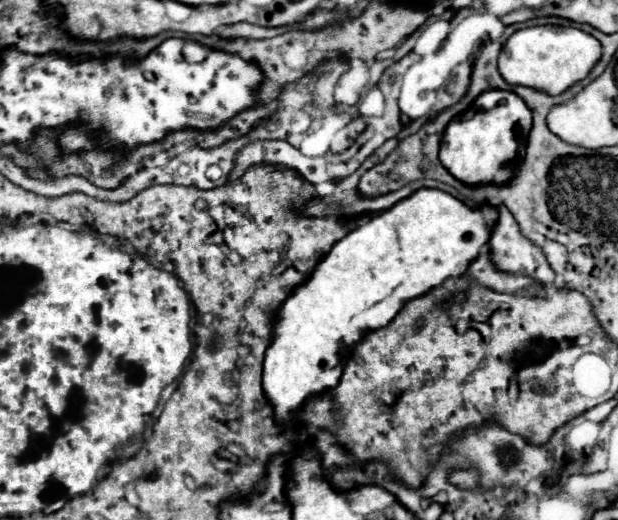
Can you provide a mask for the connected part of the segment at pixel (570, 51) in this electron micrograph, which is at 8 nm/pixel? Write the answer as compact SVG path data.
M533 26L517 30L501 50L499 72L511 86L535 88L547 96L559 96L573 84L585 80L595 64L601 60L601 44L591 34L577 28L561 26Z

